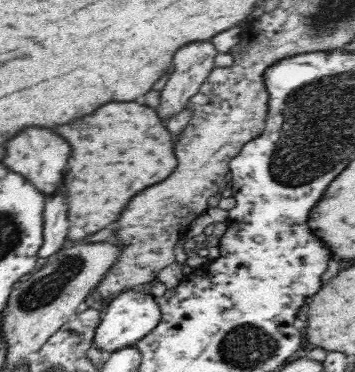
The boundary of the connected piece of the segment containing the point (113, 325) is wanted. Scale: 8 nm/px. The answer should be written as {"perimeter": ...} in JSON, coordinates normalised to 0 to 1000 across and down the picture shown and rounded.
{"perimeter":[[[389,777],[346,782],[310,801],[287,823],[282,868],[268,887],[265,919],[276,925],[279,935],[310,949],[341,941],[352,930],[383,930],[383,922],[403,911],[403,901],[423,895],[445,874],[454,855],[448,815],[425,788]]]}

